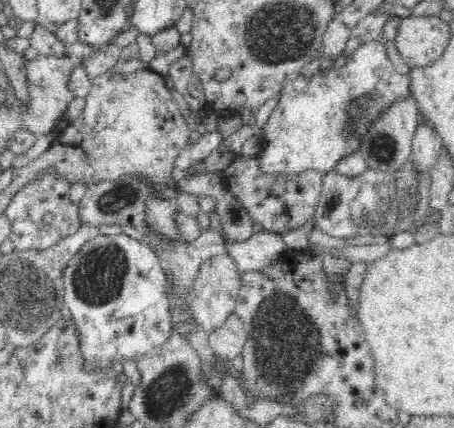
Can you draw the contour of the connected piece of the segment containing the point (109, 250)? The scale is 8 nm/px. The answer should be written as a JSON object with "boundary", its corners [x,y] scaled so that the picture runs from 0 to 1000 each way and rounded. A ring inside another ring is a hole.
{"boundary":[[[220,544],[214,554],[192,563],[174,591],[161,596],[141,629],[139,652],[143,668],[139,713],[145,713],[148,722],[154,722],[156,748],[167,764],[167,780],[172,783],[172,794],[176,797],[174,820],[187,843],[185,860],[189,867],[222,867],[222,862],[244,857],[244,853],[249,853],[249,843],[271,846],[275,836],[286,836],[289,843],[297,841],[302,846],[319,829],[330,829],[355,815],[361,801],[379,783],[383,762],[377,755],[377,731],[372,731],[374,708],[372,689],[368,689],[366,638],[359,633],[352,617],[352,605],[344,598],[337,577],[322,563],[306,563],[300,556],[289,556],[275,544],[251,551],[231,551]]]}

